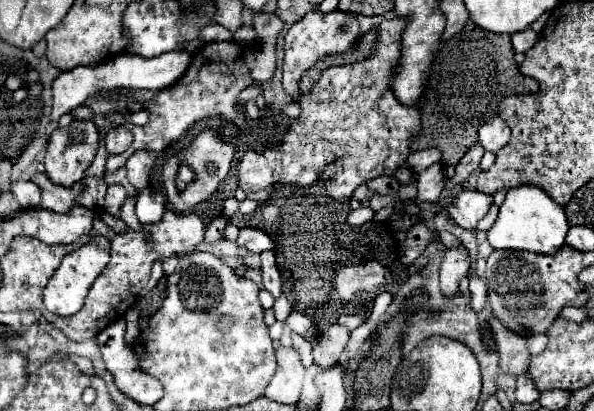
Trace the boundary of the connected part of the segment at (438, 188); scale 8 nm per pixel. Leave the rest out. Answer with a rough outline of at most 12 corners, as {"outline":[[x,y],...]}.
{"outline":[[442,163],[418,177],[418,201],[436,203],[446,185]]}

